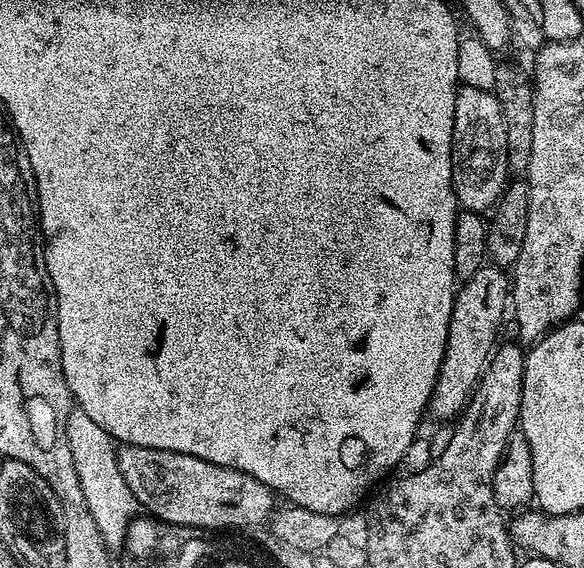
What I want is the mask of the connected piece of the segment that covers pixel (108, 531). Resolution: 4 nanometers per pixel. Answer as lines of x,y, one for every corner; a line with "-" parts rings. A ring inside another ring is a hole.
74,407
71,417
71,427
67,439
73,447
75,470
79,472
79,486
83,486
83,498
87,500
87,510
91,510
91,518
95,518
95,526
103,536
105,547
117,550
124,545
129,524
138,515
137,499
131,494
131,486
119,474
117,461
118,445
112,436
98,426
81,408

